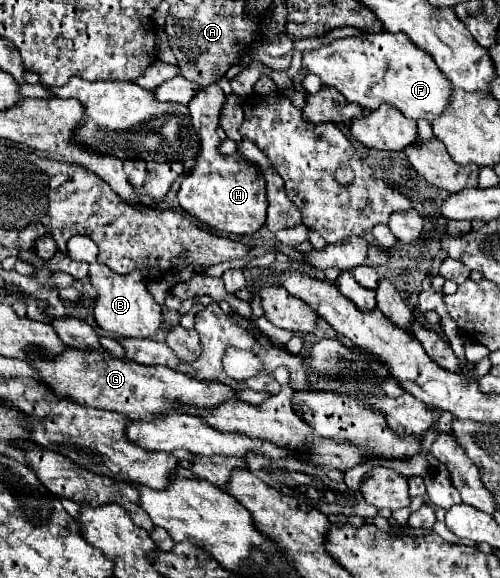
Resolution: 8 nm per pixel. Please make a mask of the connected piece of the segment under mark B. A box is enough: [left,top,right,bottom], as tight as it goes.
[90,263,164,337]

